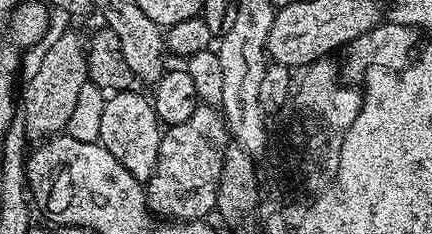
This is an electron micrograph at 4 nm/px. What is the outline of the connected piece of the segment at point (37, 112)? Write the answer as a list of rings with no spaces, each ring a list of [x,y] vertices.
[[[63,32],[43,52],[41,67],[37,74],[31,76],[27,81],[27,97],[21,100],[21,119],[24,128],[27,129],[28,137],[50,138],[58,136],[66,129],[70,116],[81,95],[81,86],[89,82],[87,75],[87,40],[79,32]]]

